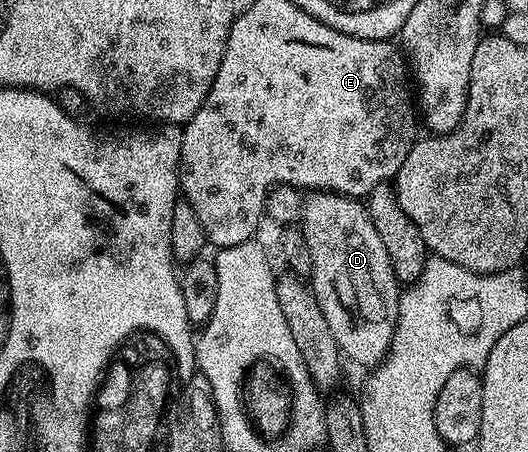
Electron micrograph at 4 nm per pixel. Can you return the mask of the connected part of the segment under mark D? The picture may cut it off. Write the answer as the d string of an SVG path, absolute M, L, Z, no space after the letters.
M311 191L302 202L300 227L308 242L308 254L312 254L308 280L316 302L328 321L328 330L332 330L332 338L336 338L339 353L347 361L350 359L358 364L377 366L392 342L398 317L400 285L394 277L388 250L384 250L384 242L380 242L380 234L376 234L376 226L372 226L365 203L349 196L339 196L337 192Z

